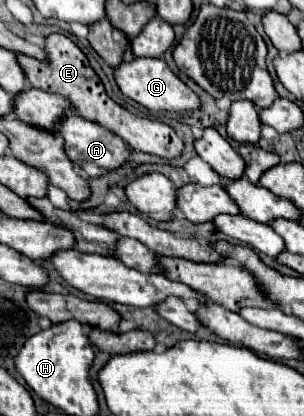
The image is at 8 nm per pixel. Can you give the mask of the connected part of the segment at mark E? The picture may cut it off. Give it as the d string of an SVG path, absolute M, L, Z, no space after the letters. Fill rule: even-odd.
M51 34L45 40L45 52L49 54L49 62L37 62L35 58L23 58L21 54L17 54L19 60L21 60L21 68L25 70L27 80L33 88L53 92L53 94L61 94L61 96L69 98L79 116L93 120L93 122L105 126L107 130L115 132L133 150L141 150L141 152L147 152L147 154L153 154L153 156L161 156L165 160L173 160L173 158L181 156L183 140L175 134L175 130L165 122L139 118L139 116L131 114L129 110L125 110L123 106L119 106L117 102L113 102L105 94L105 88L103 88L99 76L95 74L95 70L89 66L85 54L67 36Z

